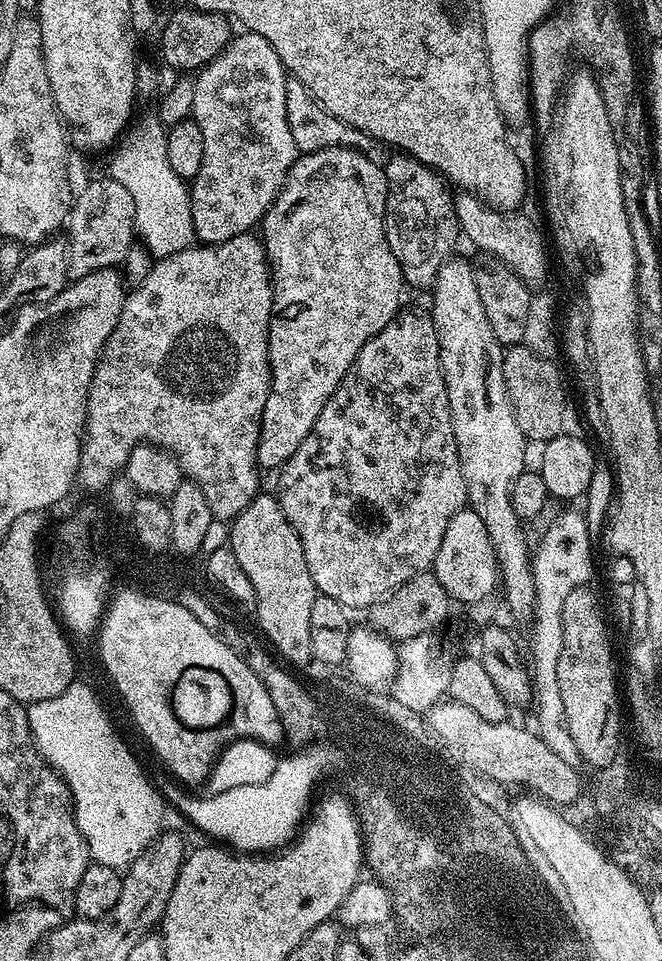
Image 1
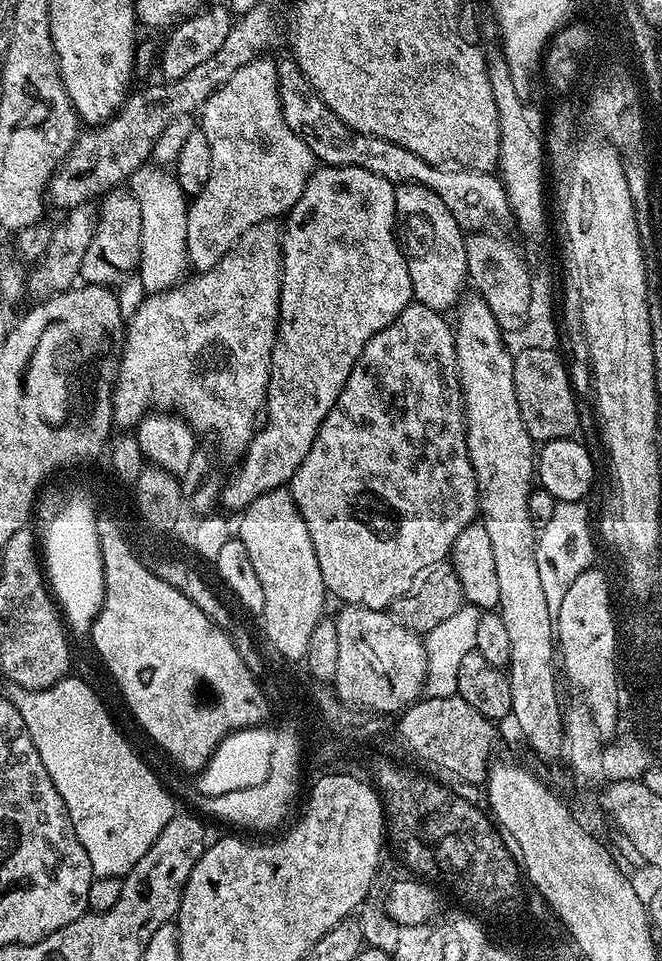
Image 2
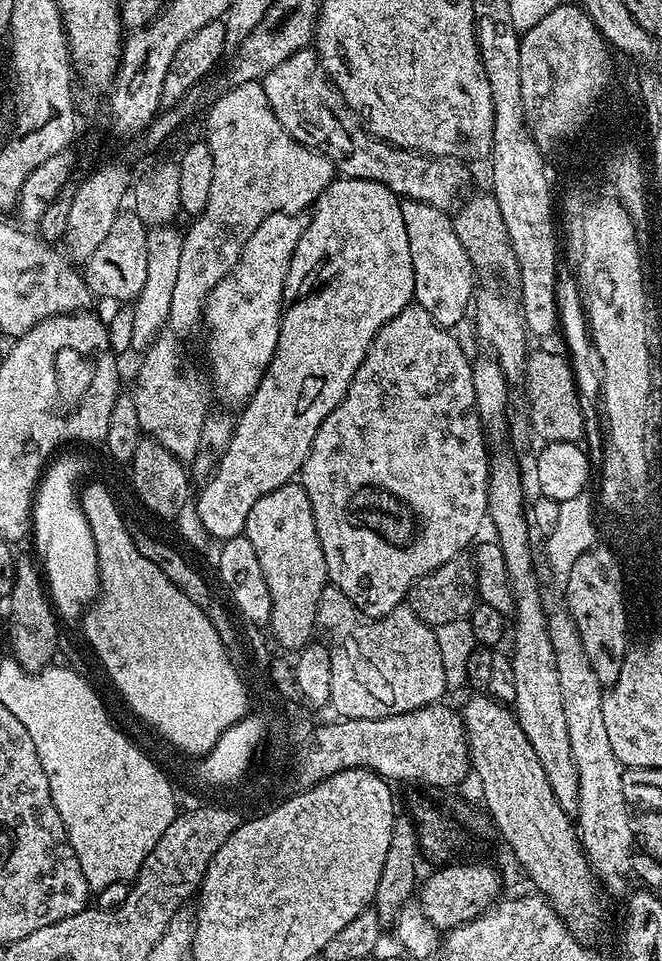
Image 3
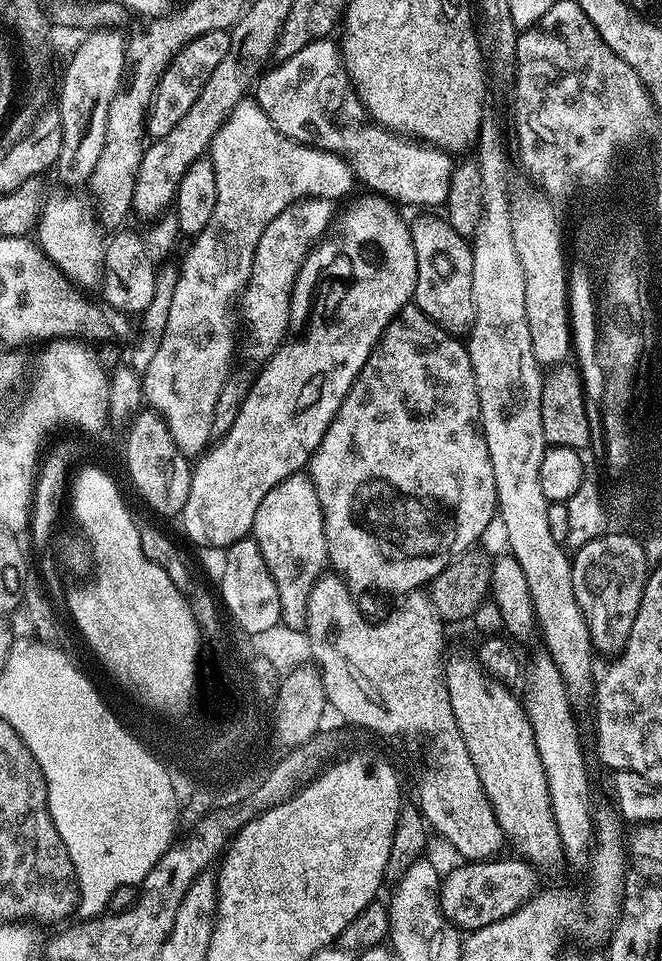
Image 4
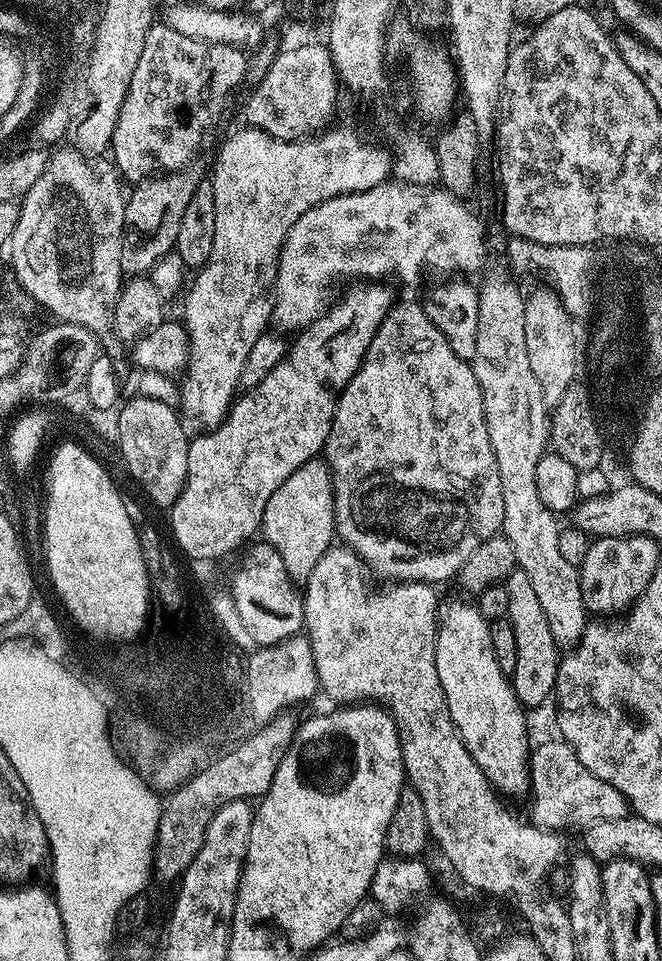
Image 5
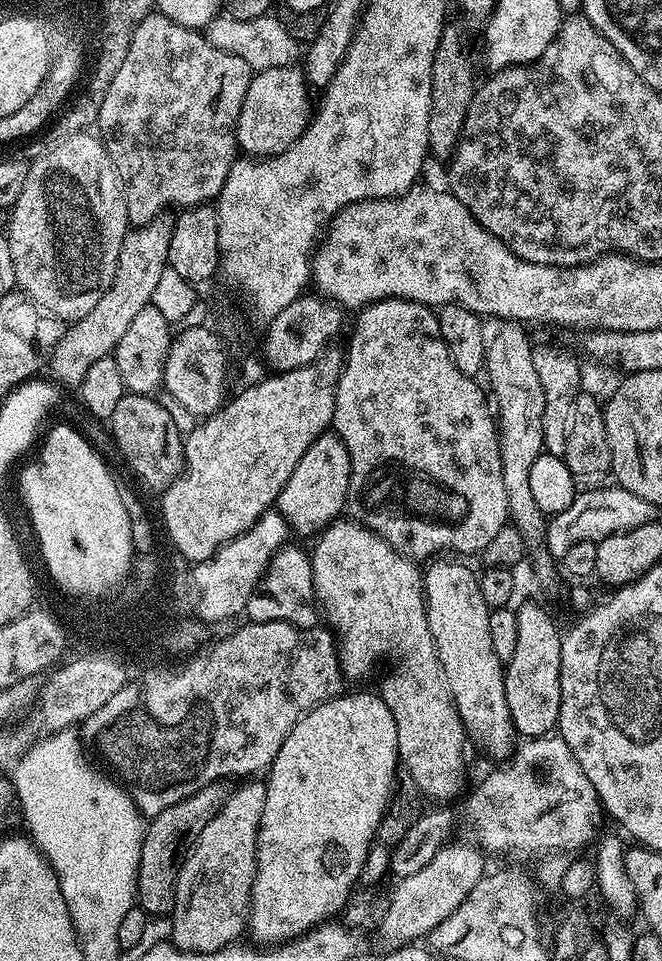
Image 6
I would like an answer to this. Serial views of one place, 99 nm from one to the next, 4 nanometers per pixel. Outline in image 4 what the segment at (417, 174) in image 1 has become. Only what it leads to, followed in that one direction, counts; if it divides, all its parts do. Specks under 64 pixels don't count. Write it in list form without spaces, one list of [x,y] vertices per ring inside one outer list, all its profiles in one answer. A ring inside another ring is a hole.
[[[420,214],[415,221],[411,221],[412,241],[414,242],[414,258],[418,264],[416,274],[416,294],[414,303],[442,330],[457,338],[467,337],[472,331],[474,322],[474,298],[472,297],[472,279],[474,278],[474,258],[469,241],[459,236],[448,224],[447,219],[440,220],[436,214]]]

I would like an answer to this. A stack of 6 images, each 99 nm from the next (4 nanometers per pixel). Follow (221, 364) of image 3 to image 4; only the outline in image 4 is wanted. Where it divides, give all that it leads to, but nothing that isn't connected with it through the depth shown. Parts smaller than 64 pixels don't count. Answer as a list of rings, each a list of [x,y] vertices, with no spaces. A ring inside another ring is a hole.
[[[299,200],[282,210],[282,214],[278,214],[278,218],[266,226],[262,238],[258,240],[252,276],[242,293],[242,316],[252,323],[252,340],[261,357],[271,356],[289,335],[294,282],[308,253],[317,242],[325,239],[324,231],[332,224],[332,208],[334,204],[330,200]]]

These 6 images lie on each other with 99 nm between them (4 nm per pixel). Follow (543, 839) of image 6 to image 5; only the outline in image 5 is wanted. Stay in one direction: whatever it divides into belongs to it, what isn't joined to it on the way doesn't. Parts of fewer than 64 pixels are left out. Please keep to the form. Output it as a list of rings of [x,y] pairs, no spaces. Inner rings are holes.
[[[562,738],[548,740],[531,749],[528,761],[530,773],[530,797],[532,805],[528,812],[531,823],[538,828],[549,830],[565,830],[564,828],[583,829],[589,824],[597,824],[600,820],[622,818],[629,811],[628,801],[622,793],[614,790],[606,782],[594,778],[582,762],[578,762],[578,754]]]

